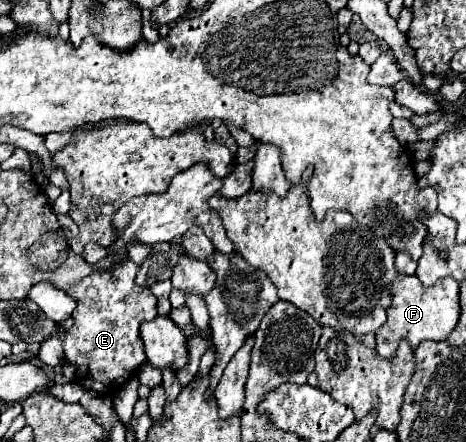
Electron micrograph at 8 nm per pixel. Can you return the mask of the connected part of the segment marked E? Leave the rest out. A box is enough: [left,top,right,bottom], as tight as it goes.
[63,256,157,393]

